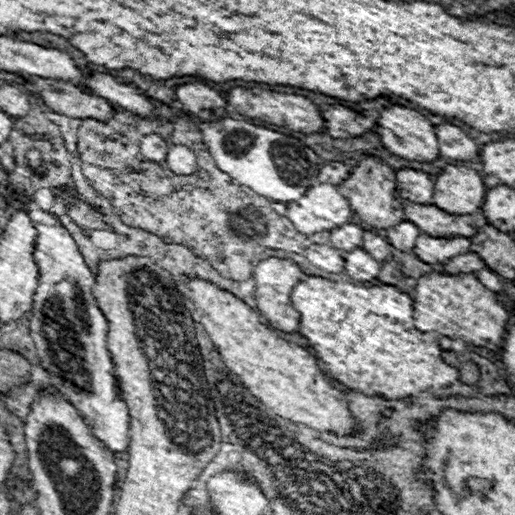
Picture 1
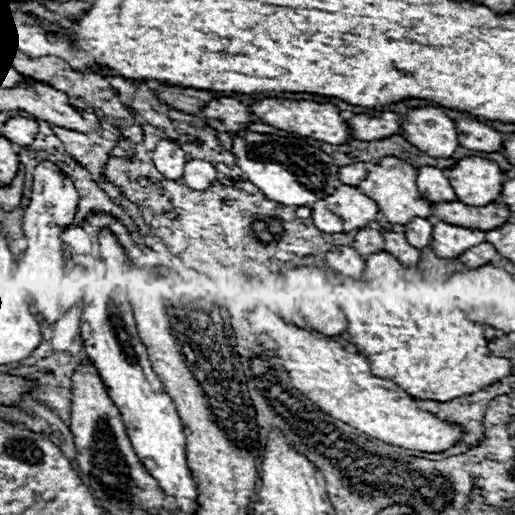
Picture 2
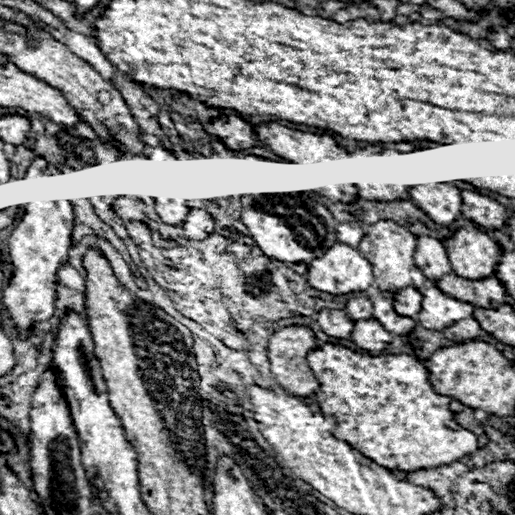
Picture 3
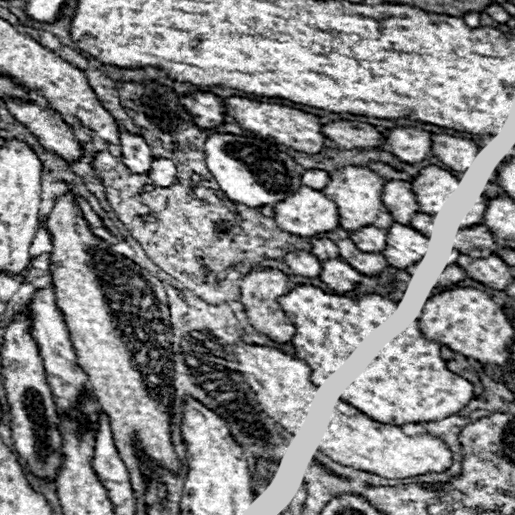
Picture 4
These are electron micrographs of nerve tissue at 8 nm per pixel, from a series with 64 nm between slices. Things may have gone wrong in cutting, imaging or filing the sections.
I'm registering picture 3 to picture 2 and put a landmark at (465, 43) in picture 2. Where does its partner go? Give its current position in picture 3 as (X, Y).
(464, 77)

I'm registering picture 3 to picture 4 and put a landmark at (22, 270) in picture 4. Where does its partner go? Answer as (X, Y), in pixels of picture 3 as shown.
(54, 311)

